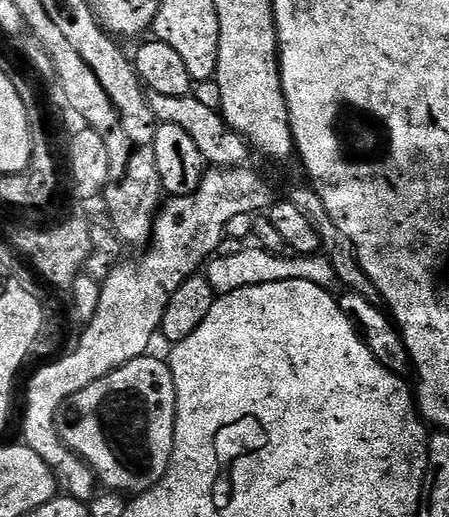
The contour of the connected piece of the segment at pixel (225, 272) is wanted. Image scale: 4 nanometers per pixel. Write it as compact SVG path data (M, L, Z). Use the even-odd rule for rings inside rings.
M261 247L253 248L244 249L241 253L228 253L225 257L216 255L207 262L206 276L213 294L223 295L251 285L265 285L279 281L305 281L326 290L331 290L337 284L334 267L323 255L287 255L288 257L284 257L285 255L279 252L268 252Z

